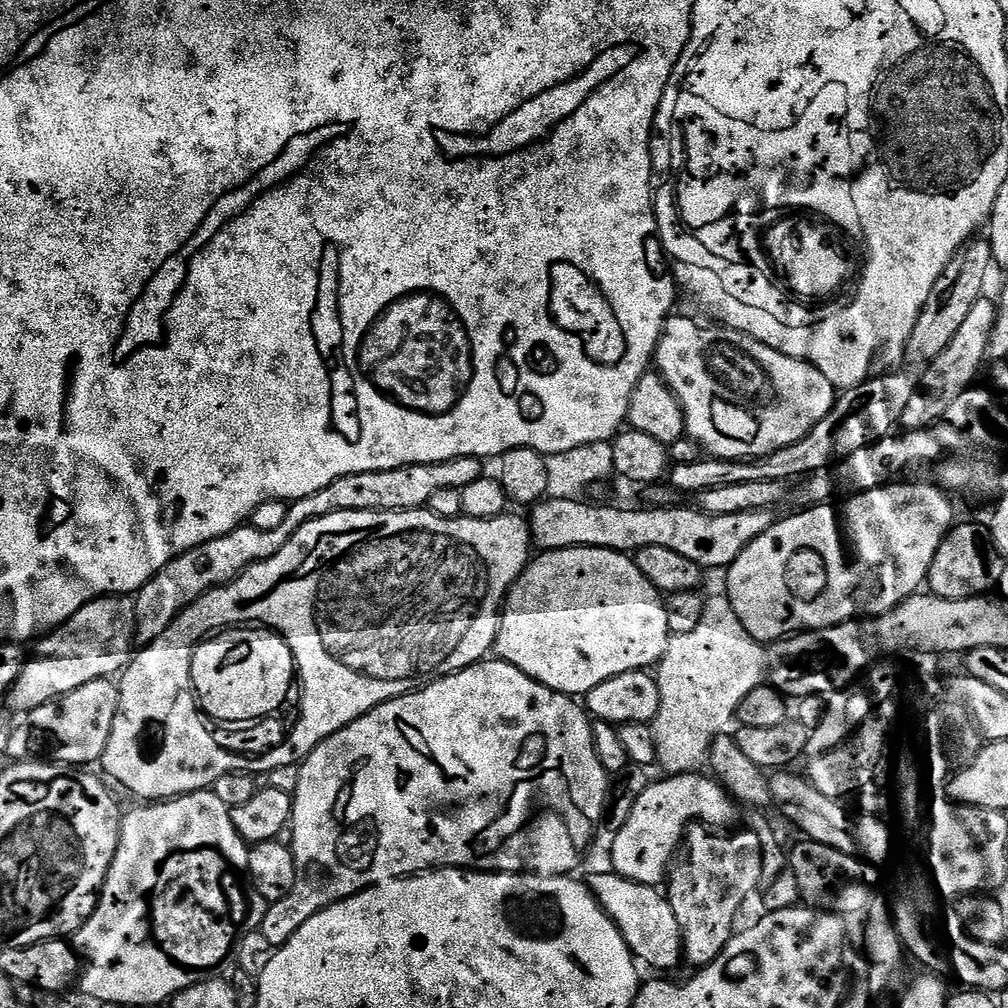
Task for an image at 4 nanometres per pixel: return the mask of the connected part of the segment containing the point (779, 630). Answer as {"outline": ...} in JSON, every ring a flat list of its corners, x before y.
{"outline":[[932,482,929,484,900,483,885,484,883,488,875,488,869,492,853,495,848,498,852,500,846,501,841,506,840,512,838,509,832,508,831,503,826,503,805,507,800,510,804,512,798,513,797,516,788,516,785,520,777,519,770,526,770,530,766,530,758,538,754,538,754,542,750,542,750,546,746,546,746,550,742,550,742,554,738,554,736,561,729,564,726,569,726,575,728,575,726,595,728,601,734,606,734,614,738,614,742,626,746,626,746,630,755,640,775,642,801,632,810,632,817,628,832,628,835,624,846,624,857,618,875,618,898,607,906,597,917,595,925,587,928,571,934,562,934,554,938,554,938,546,954,527,953,497,945,489]]}

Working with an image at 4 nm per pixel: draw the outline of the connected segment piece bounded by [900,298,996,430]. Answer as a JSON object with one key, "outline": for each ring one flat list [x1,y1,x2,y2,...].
{"outline":[[981,298,978,302,974,302,974,307,970,309,966,322,962,322,958,334,954,334,954,342,950,342,950,346,946,346,946,350,942,350,942,354,938,354,938,358,923,369,924,376,922,372,915,394,910,398,910,403,906,405,906,410,902,410,900,424,905,429,928,428,932,424,937,424,942,414,950,410,951,404,957,398,962,398,967,388,977,383,976,375,979,374,980,367,986,364,988,343,995,321,996,304,993,301]]}

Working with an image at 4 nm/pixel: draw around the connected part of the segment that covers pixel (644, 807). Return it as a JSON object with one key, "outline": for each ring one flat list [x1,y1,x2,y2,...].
{"outline":[[688,772,685,776,668,776,649,783,648,788,634,802,626,826,612,837,611,871,639,884,660,886,665,883,670,865,693,822,712,830,724,830,736,820,737,801,728,795,711,775]]}

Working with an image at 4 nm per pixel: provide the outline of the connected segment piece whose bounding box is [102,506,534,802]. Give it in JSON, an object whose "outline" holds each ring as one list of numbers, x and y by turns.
{"outline":[[425,506,423,508,415,508,414,510,402,510,401,512,346,510,345,512,326,514,322,518,307,520,307,522,293,534,290,538,290,542,286,542,286,546,282,546,282,550,278,550,278,554,274,554,269,560,257,560,255,564,251,564,236,580,230,581,229,584,222,585,221,588,212,588,205,596,198,597,192,605,185,608,184,611,177,616,176,621,174,621,154,643,141,647,139,651,133,655,132,659,128,662,127,668,124,669,118,680,120,690,118,714,114,714,114,726,110,730,110,742,106,742,106,750,102,757,102,765,104,764,105,772,103,772,103,775,107,777,109,781,117,780,126,791,133,792,136,796,141,796,141,798,144,799,141,801,163,802,177,796,184,796,187,792,202,792,211,789,213,787,212,783,214,783,215,780,220,780,223,776,230,775,231,772,261,772,261,774,267,774,282,766,300,764,322,741,333,736,338,730,345,728,350,722,354,722,359,716,365,716,371,708,377,708,379,704,385,704,388,700,405,696,408,692,415,692,416,689,432,683,433,680,439,680,442,676,453,676,455,672,460,672,464,668,470,668,472,665,480,663,481,660,485,659,485,657,493,651,504,601,512,585,516,583,518,577,520,577,522,573,524,573,524,569,528,567,530,563,528,551,533,551,534,548,532,543,532,531,528,529,527,519,525,519,523,515,521,517,512,515,513,514,505,514,498,518,486,518,485,520,470,518,463,514,455,516,454,518,442,518,438,514,431,512,431,510]]}

